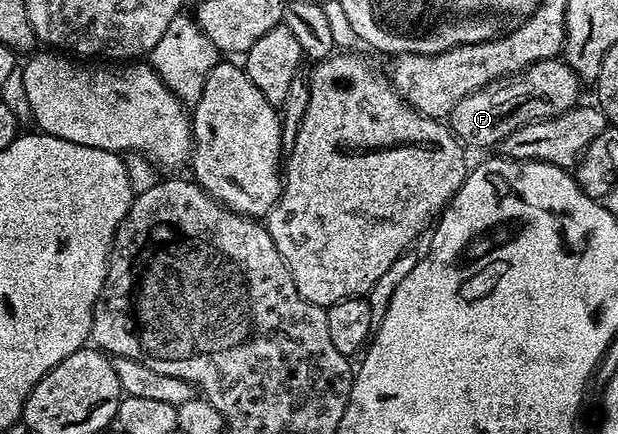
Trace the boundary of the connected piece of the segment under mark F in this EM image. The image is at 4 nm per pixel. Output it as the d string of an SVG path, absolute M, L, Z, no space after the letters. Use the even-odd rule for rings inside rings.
M553 57L529 65L510 77L496 79L480 87L480 91L472 91L472 95L464 95L464 99L460 99L460 103L456 103L451 111L448 124L463 146L475 145L478 149L486 149L489 145L498 147L503 139L512 135L512 131L528 123L558 117L575 108L580 101L578 92L581 89L584 89L584 85L576 71L569 69L565 60Z

